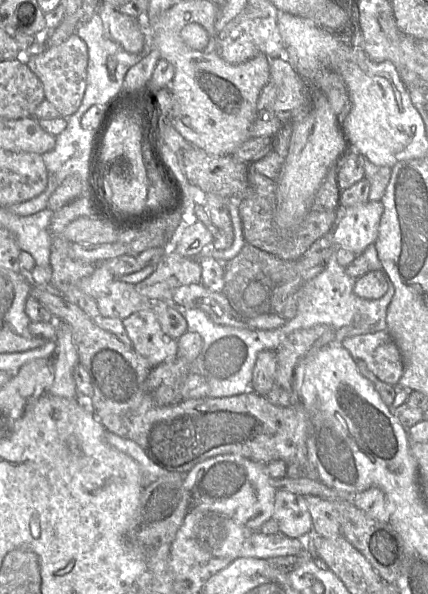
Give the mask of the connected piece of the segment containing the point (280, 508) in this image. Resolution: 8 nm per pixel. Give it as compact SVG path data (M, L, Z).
M277 490L271 518L286 537L306 540L312 534L312 520L303 495Z

